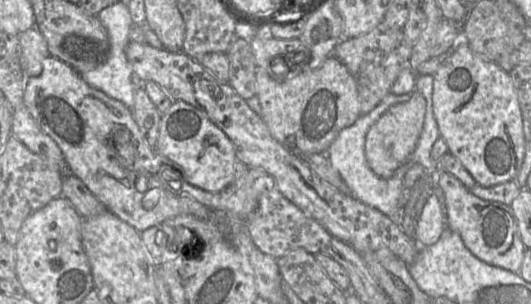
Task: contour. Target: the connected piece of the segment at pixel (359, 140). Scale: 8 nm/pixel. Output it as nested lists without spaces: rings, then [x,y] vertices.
[[[392,92],[387,94],[382,101],[367,114],[361,114],[350,126],[343,128],[331,142],[325,155],[331,165],[338,171],[341,178],[347,185],[350,194],[362,203],[369,205],[383,214],[395,220],[398,210],[409,200],[410,189],[404,189],[403,181],[405,173],[413,165],[406,161],[395,173],[387,179],[378,177],[369,167],[365,158],[365,138],[369,128],[393,105],[410,100],[412,94],[396,95]]]

